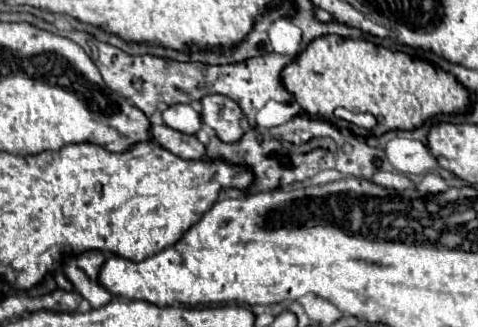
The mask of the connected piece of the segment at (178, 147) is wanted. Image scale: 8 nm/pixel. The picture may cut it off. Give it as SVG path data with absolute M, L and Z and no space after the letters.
M151 126L151 134L153 134L157 144L161 144L163 148L167 148L169 152L173 152L175 156L179 156L183 160L203 160L203 158L207 158L205 146L195 136L181 134L177 130L167 128L167 126Z

